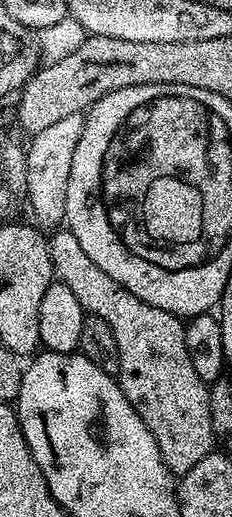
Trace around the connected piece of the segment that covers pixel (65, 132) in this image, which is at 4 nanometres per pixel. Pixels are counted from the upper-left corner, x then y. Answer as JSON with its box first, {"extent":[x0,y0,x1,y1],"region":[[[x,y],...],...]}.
{"extent":[23,112,84,230],"region":[[[76,112],[30,137],[31,142],[28,150],[26,148],[23,158],[23,170],[27,175],[26,195],[27,202],[30,202],[36,218],[34,221],[42,229],[49,230],[58,227],[64,221],[71,161],[74,158],[75,148],[78,146],[79,136],[83,132],[84,125],[84,115]]]}

